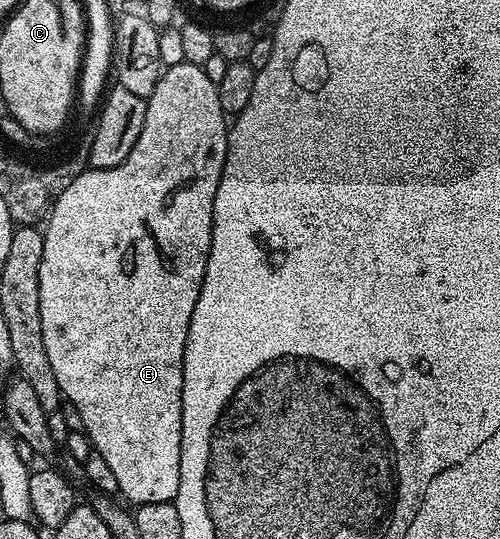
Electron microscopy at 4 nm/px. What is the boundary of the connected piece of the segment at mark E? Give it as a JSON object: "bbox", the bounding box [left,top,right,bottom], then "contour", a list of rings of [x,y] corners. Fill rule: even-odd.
{"bbox":[38,62,230,505],"contour":[[[183,62],[167,68],[161,74],[158,85],[154,85],[154,93],[148,96],[146,102],[146,121],[142,125],[142,133],[138,133],[138,141],[134,141],[134,149],[130,149],[128,156],[117,167],[81,170],[52,203],[46,215],[48,227],[43,228],[42,269],[38,273],[42,342],[46,344],[46,357],[50,357],[50,369],[54,369],[54,377],[58,377],[60,394],[78,409],[85,425],[84,434],[92,442],[93,452],[102,456],[106,465],[110,465],[118,481],[119,494],[125,495],[123,498],[132,505],[170,503],[178,493],[182,461],[184,350],[190,329],[190,317],[194,317],[194,305],[198,301],[198,293],[206,277],[206,265],[212,244],[214,193],[218,193],[218,181],[222,181],[230,134],[224,110],[218,101],[216,84],[210,81],[210,77],[206,77],[203,67],[193,63]]]}

